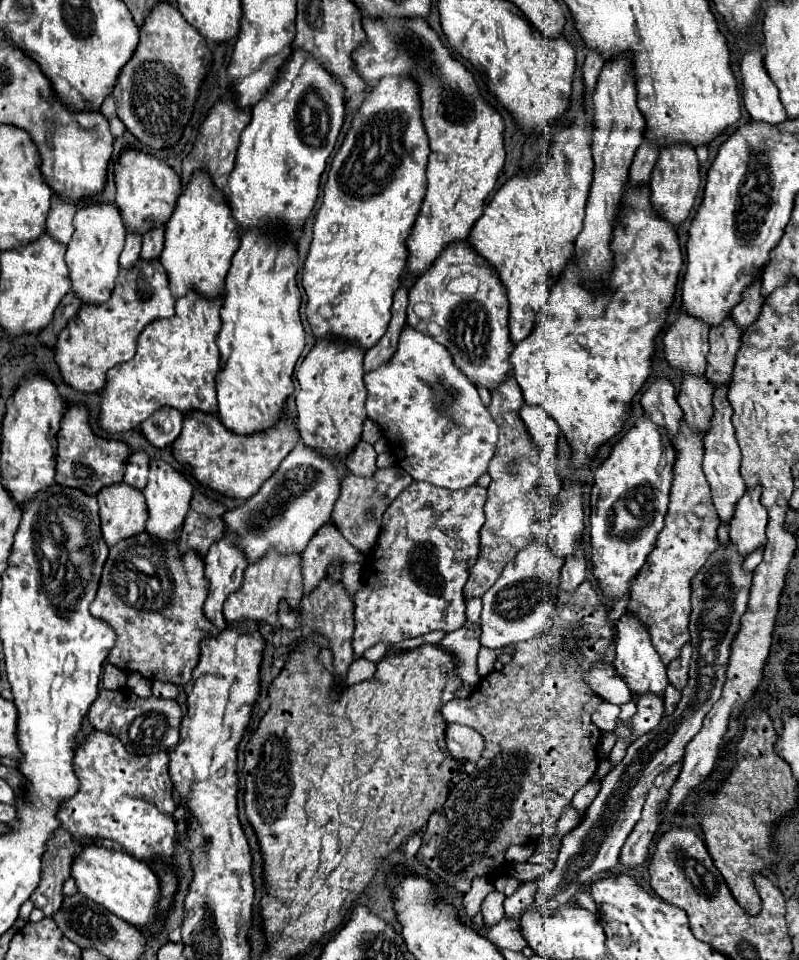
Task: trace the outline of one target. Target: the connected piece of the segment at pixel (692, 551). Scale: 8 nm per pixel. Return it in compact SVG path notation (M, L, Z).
M681 419L681 429L673 437L673 447L677 449L675 477L671 485L671 503L665 517L665 527L657 537L655 549L649 553L643 569L633 579L629 611L637 613L645 627L649 629L653 647L661 655L661 661L669 665L679 649L689 641L689 613L691 613L691 579L699 573L701 565L707 561L709 553L717 549L717 527L719 515L711 501L711 489L701 469L703 463L703 433L691 429L685 419Z

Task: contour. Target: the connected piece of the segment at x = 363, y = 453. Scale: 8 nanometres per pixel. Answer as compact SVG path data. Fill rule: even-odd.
M359 441L355 445L355 449L351 449L351 453L347 455L347 467L353 475L363 475L363 477L371 477L375 473L375 459L377 453L373 449L371 443L367 441Z

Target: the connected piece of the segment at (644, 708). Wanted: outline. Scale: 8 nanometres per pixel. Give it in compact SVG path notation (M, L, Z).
M641 693L641 697L637 697L637 715L629 721L631 727L627 729L625 725L617 725L615 735L635 741L643 733L655 729L663 715L665 715L663 697L655 695L655 693Z

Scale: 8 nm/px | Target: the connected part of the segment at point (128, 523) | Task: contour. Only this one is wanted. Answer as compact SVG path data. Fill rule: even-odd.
M119 483L103 487L97 493L101 531L107 545L141 533L147 525L147 505L141 489Z

